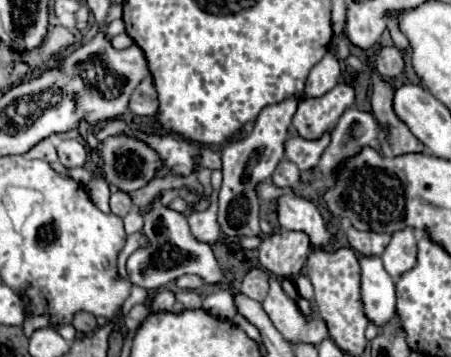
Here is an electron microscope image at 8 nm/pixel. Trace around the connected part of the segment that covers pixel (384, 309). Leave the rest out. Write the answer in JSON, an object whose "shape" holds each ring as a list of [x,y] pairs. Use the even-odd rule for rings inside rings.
{"shape":[[[379,255],[361,257],[361,297],[365,305],[365,315],[383,327],[395,315],[395,283],[391,275],[385,271]]]}

